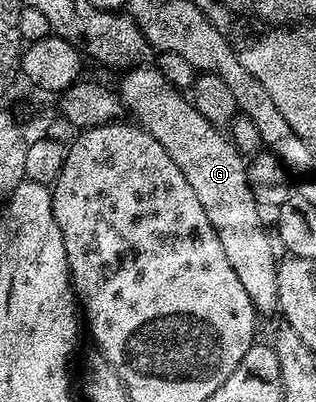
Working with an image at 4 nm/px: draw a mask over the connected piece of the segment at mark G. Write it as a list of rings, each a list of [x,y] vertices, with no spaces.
[[[130,68],[121,76],[124,78],[120,81],[118,96],[123,108],[137,117],[133,118],[141,129],[154,135],[154,139],[166,147],[166,155],[170,155],[170,159],[178,163],[178,171],[186,175],[194,195],[198,195],[198,203],[202,203],[202,211],[206,211],[206,219],[210,219],[210,227],[214,227],[218,235],[218,243],[222,243],[226,259],[230,259],[234,275],[246,289],[257,314],[275,314],[278,309],[278,257],[272,254],[273,238],[270,233],[268,238],[264,230],[264,221],[260,218],[262,209],[251,193],[245,158],[225,134],[224,137],[220,134],[223,132],[217,126],[198,115],[191,100],[173,88],[158,68],[148,68]]]

